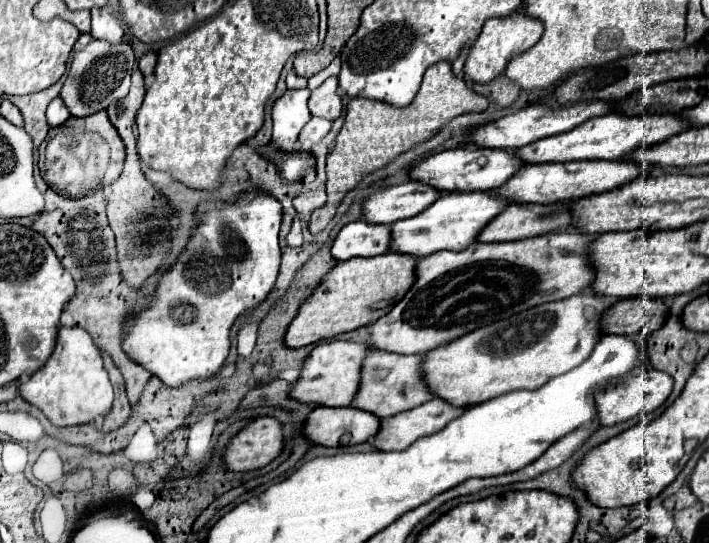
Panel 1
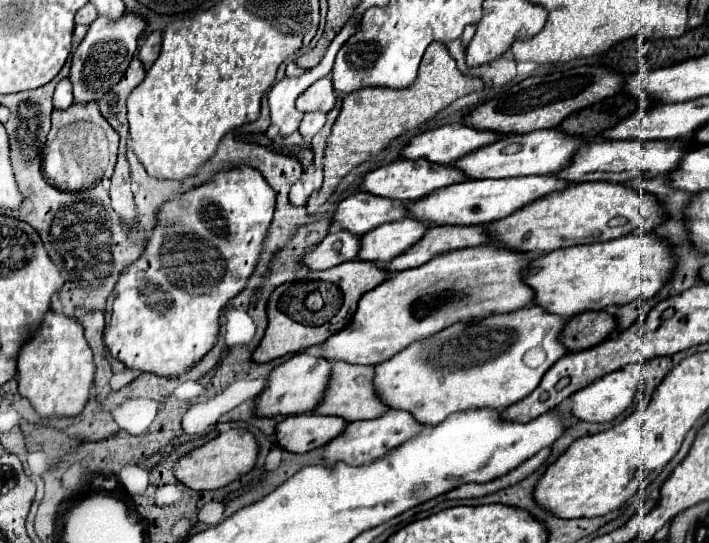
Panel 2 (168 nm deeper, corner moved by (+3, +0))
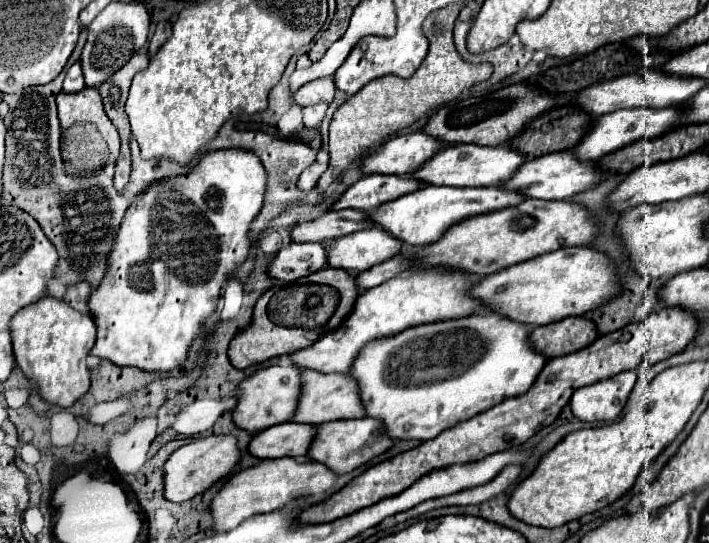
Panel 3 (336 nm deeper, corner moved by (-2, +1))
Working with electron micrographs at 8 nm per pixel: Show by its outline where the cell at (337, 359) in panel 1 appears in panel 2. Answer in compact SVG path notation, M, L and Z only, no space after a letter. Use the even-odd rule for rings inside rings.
M305 353L293 355L291 359L283 361L267 375L267 385L255 401L255 415L257 417L287 417L287 415L301 415L301 413L313 411L327 389L329 371L331 371L331 361L327 359L309 357Z

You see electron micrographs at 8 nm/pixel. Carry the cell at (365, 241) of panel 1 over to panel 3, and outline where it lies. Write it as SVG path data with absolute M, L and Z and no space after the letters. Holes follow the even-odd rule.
M292 242L268 266L272 278L296 282L302 276L314 274L328 266L328 246L320 242Z

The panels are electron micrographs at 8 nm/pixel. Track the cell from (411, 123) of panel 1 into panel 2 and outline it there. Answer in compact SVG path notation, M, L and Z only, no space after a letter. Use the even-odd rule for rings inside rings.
M435 41L429 45L425 51L425 57L419 65L419 75L417 81L405 89L387 89L387 87L365 87L359 91L353 91L343 99L341 113L335 119L333 131L327 137L327 147L325 147L325 161L323 161L323 171L325 171L325 181L317 193L311 195L309 201L309 213L317 213L317 209L329 199L329 195L335 191L339 181L357 165L365 163L369 157L379 155L389 141L395 137L403 135L409 129L415 129L423 125L425 121L433 119L441 109L445 109L449 103L455 99L475 93L483 89L483 81L477 77L467 77L463 75L453 57L449 55L447 47Z

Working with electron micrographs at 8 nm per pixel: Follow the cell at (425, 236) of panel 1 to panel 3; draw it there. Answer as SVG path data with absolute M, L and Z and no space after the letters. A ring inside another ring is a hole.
M384 228L354 232L354 236L342 236L342 240L334 240L328 244L330 244L330 266L346 268L354 274L394 258L404 246L402 240L398 240Z

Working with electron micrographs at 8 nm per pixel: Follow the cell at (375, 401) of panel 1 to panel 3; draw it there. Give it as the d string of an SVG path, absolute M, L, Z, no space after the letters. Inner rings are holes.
M306 370L306 376L302 376L302 380L306 380L304 388L302 388L302 400L298 402L298 414L294 414L294 422L302 422L302 424L324 424L330 420L346 420L346 418L364 418L366 410L360 398L360 388L358 388L358 380L352 374L324 374L324 372L316 372L316 370Z

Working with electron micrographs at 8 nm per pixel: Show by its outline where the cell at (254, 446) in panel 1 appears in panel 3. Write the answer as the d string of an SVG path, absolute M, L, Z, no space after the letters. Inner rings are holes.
M208 436L208 438L198 438L182 448L178 448L168 462L164 464L164 496L172 502L184 502L190 500L204 490L208 490L214 482L222 480L232 472L232 468L240 462L240 446L236 436Z

